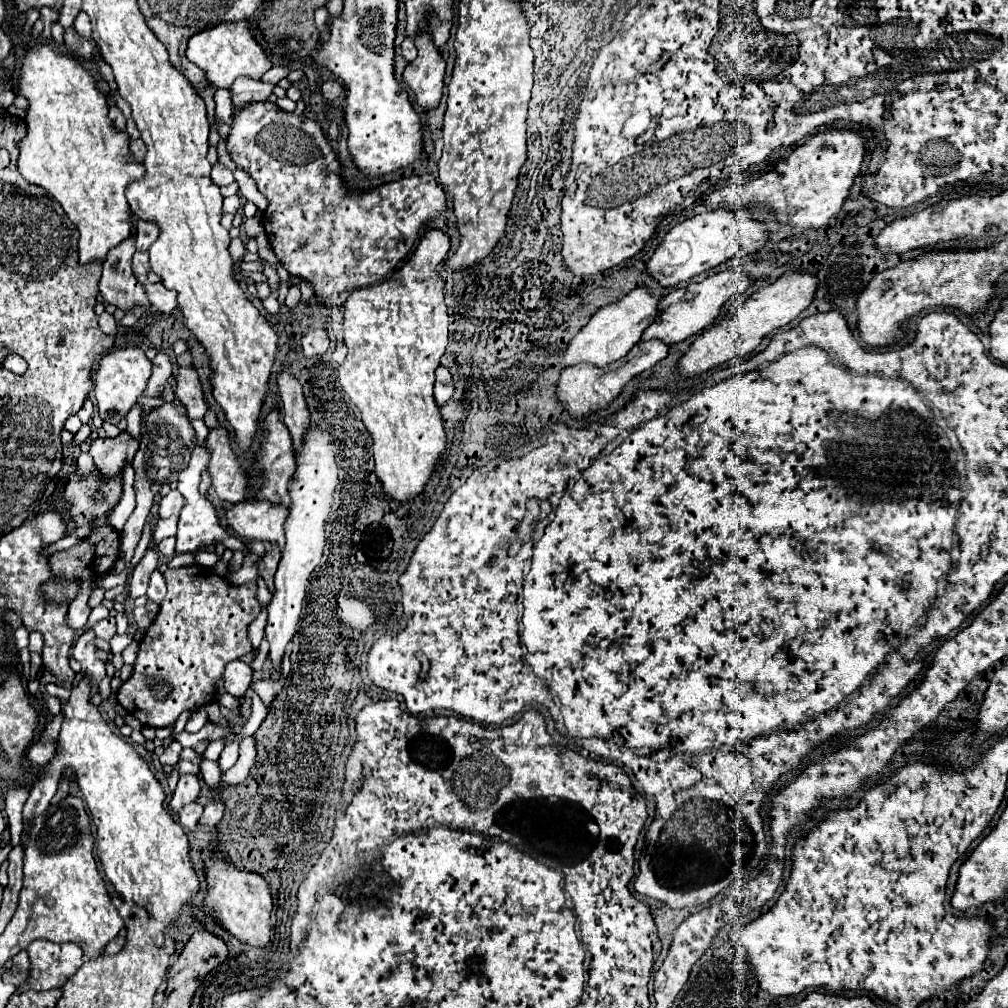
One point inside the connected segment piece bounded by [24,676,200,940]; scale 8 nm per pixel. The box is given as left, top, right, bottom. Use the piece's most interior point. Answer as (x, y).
(144, 852)

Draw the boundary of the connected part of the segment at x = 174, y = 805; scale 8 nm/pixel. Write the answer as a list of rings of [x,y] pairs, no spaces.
[[[180,774],[178,786],[170,800],[170,810],[178,812],[184,804],[190,804],[190,800],[196,800],[200,794],[200,778],[196,774]]]

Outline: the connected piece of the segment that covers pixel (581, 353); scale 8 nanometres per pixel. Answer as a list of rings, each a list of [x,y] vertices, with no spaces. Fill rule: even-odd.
[[[636,288],[618,302],[602,306],[590,318],[590,322],[570,340],[568,348],[560,356],[560,366],[570,368],[586,362],[596,368],[606,368],[608,364],[626,356],[632,350],[632,346],[638,344],[642,332],[646,330],[646,324],[654,320],[654,308],[658,308],[658,298],[654,298],[646,288]]]

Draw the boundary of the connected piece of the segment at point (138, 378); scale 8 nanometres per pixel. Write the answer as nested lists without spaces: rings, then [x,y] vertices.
[[[130,346],[130,348],[118,348],[106,354],[104,360],[100,360],[100,370],[96,368],[96,376],[94,376],[94,398],[98,402],[100,418],[104,422],[118,424],[144,392],[150,374],[152,374],[152,364],[144,356],[142,348]]]

